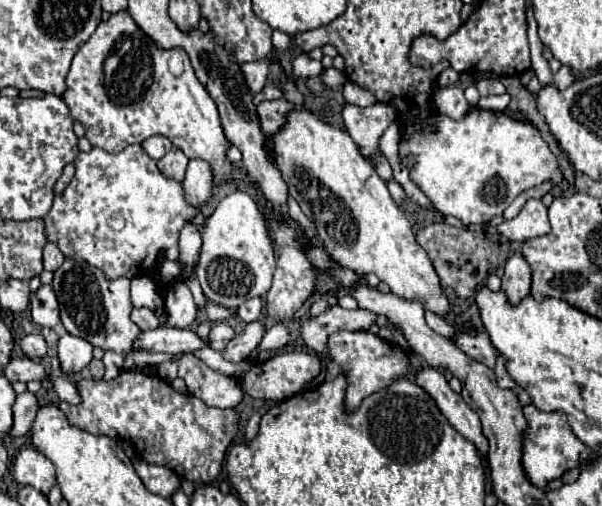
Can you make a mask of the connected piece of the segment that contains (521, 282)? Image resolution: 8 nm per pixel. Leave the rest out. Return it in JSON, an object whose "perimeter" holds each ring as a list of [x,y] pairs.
{"perimeter":[[[515,253],[507,259],[505,275],[501,283],[501,291],[507,295],[507,301],[511,305],[519,305],[531,289],[531,267],[527,261],[523,261],[521,253]]]}

